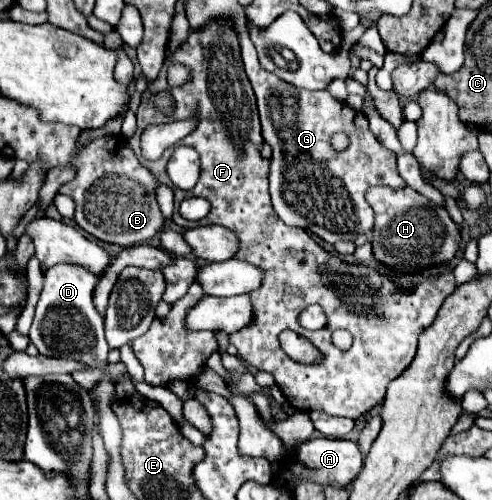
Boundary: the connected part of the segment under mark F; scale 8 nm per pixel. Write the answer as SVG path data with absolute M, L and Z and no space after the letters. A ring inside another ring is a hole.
M214 19L212 23L206 23L204 27L200 27L200 31L192 31L192 35L188 35L188 39L180 45L180 51L174 51L168 59L166 59L166 63L164 63L164 67L162 67L162 71L160 71L160 75L158 75L158 79L156 81L152 81L150 83L150 87L148 87L148 91L142 95L142 101L140 101L140 107L138 107L138 111L136 111L136 117L138 117L138 129L136 129L136 133L134 133L134 137L130 137L130 145L132 145L132 149L134 149L134 153L136 153L136 157L140 159L140 163L144 165L144 167L148 167L150 171L152 171L152 175L160 181L160 183L164 183L164 185L168 185L172 191L174 191L174 223L176 225L180 225L180 227L184 227L184 229L192 229L192 227L198 227L198 225L222 225L222 227L228 227L230 231L234 231L236 235L238 235L238 239L240 239L240 251L236 253L236 259L244 259L244 261L248 261L248 263L252 263L252 265L256 265L256 267L260 267L260 269L264 269L264 281L262 281L262 287L258 289L258 291L252 291L250 293L250 301L252 301L252 307L254 307L254 321L252 321L252 325L248 325L248 327L244 327L242 331L238 331L238 333L234 333L234 335L230 335L230 343L232 345L236 345L236 349L238 349L238 357L246 363L246 365L252 365L252 367L256 367L256 369L262 369L262 371L268 371L268 373L272 373L274 377L276 377L276 385L282 389L282 393L284 393L284 397L286 397L286 401L294 407L294 409L298 409L298 411L324 411L324 413L328 413L328 415L338 415L338 417L350 417L350 419L358 419L358 417L362 417L364 413L368 413L372 407L376 407L378 403L382 403L382 399L384 399L384 395L386 395L386 385L392 381L392 379L396 379L398 375L402 375L402 371L406 371L408 369L408 365L412 363L412 359L414 359L414 355L416 355L416 345L418 345L418 335L426 329L426 327L430 327L432 325L432 321L436 319L436 313L438 313L438 309L442 307L442 303L444 303L444 299L450 295L450 293L454 293L454 275L448 271L448 273L444 273L444 275L438 275L438 277L434 277L434 279L430 279L430 281L424 281L424 283L420 283L414 291L404 291L404 289L398 289L396 287L396 283L392 281L392 279L388 279L386 275L380 275L380 273L376 273L374 269L370 269L370 267L362 267L362 265L348 265L348 263L344 263L344 261L340 261L336 255L332 255L332 253L328 253L328 251L324 251L318 243L314 243L314 239L304 231L304 229L298 229L298 227L288 227L276 213L274 213L274 207L272 207L272 201L270 201L270 193L268 193L268 167L270 167L270 159L262 159L260 157L260 149L262 149L262 145L264 145L264 141L262 141L262 135L260 135L260 119L258 119L258 109L256 109L256 99L254 99L254 91L252 91L252 85L250 85L250 81L248 81L248 77L246 77L246 71L244 71L244 65L242 65L242 57L240 57L240 41L236 39L236 31L232 31L232 23L224 23L224 19ZM166 63L184 63L184 65L188 65L190 69L192 69L192 81L188 83L188 85L184 85L184 87L168 87L166 85ZM162 91L170 91L170 95L172 95L172 99L174 99L174 111L172 111L172 115L164 115L158 107L154 107L152 103L150 103L150 93L162 93ZM196 111L200 111L200 123L198 123L198 127L196 127L196 131L192 131L188 137L184 137L180 143L182 145L188 145L188 147L194 147L196 151L198 151L198 155L200 155L200 161L202 161L202 173L200 173L200 181L196 183L196 187L194 189L190 189L190 191L182 191L182 189L178 189L176 185L172 185L170 183L170 179L168 179L168 173L166 173L166 163L168 163L168 159L170 159L170 155L172 155L172 151L176 149L176 145L172 145L172 147L168 147L166 151L164 151L164 155L158 159L158 161L148 161L148 159L144 159L144 155L142 155L142 151L140 151L140 137L142 137L142 131L148 127L148 125L162 125L162 123L172 123L172 121L180 121L180 119L186 119L186 117L190 117L192 113L196 113ZM187 197L204 197L204 199L208 199L210 203L212 203L212 211L204 217L204 219L200 219L200 221L188 221L188 219L184 219L180 213L178 213L178 205L182 203L182 199ZM308 305L320 305L322 309L324 309L324 313L326 313L326 317L328 317L328 325L324 327L324 329L318 329L318 331L308 331L308 329L304 329L304 327L300 327L298 325L298 315L308 307ZM284 329L292 329L292 331L296 331L298 335L304 335L306 339L310 339L312 341L312 345L316 345L316 349L322 353L322 359L320 359L320 363L312 363L312 365L300 365L300 363L296 363L294 359L290 359L284 351L282 351L282 347L280 347L280 343L278 343L278 335L280 335L280 331L284 331ZM336 329L346 329L346 331L350 331L352 333L352 337L354 337L354 343L352 343L352 347L348 349L348 351L340 351L340 349L336 349L334 345L332 345L332 333L336 331Z

